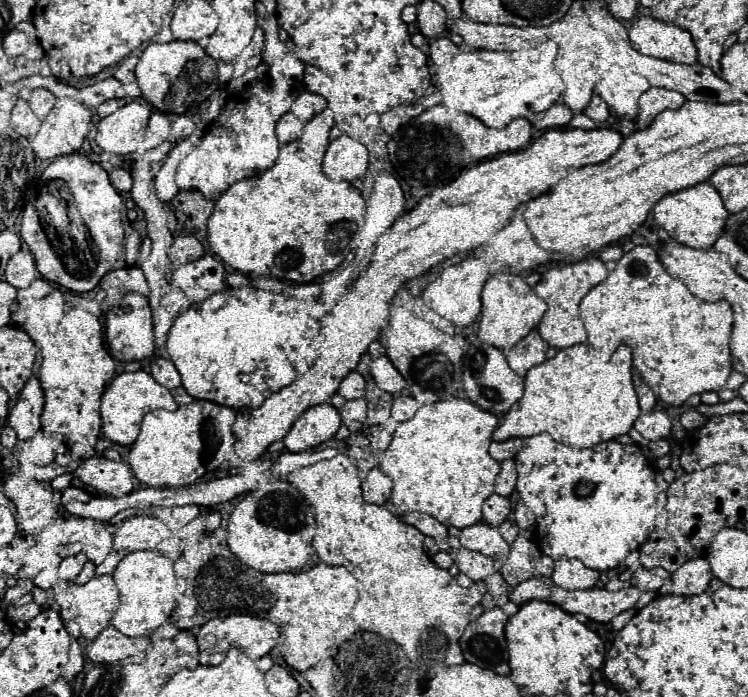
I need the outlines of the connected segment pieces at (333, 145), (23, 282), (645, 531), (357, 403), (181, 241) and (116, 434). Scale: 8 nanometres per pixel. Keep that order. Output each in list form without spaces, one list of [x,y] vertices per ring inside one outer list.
[[[340,136],[330,142],[328,152],[324,156],[324,172],[332,180],[354,180],[362,178],[368,166],[366,148],[350,138]]]
[[[20,250],[6,264],[6,280],[16,290],[28,288],[36,280],[36,262],[30,250]]]
[[[540,432],[524,438],[524,444],[516,454],[516,470],[516,490],[538,516],[538,524],[544,530],[544,552],[554,560],[578,558],[592,570],[610,570],[630,552],[638,550],[656,528],[658,486],[654,480],[654,464],[640,452],[638,444],[608,440],[592,448],[578,450],[552,440],[546,432]]]
[[[354,398],[354,400],[346,400],[346,404],[340,408],[342,420],[352,432],[356,432],[366,420],[366,406],[368,406],[366,398]]]
[[[176,234],[172,246],[170,246],[170,258],[176,264],[184,264],[188,260],[200,258],[206,252],[204,244],[198,240],[198,236],[184,236],[184,234]]]
[[[136,370],[136,372],[122,372],[118,374],[106,388],[104,396],[102,396],[102,430],[104,434],[120,444],[120,446],[128,446],[136,440],[138,432],[140,432],[140,424],[144,420],[144,416],[152,410],[176,410],[178,404],[172,398],[170,390],[160,386],[158,382],[154,382],[154,378],[144,372],[144,370]]]

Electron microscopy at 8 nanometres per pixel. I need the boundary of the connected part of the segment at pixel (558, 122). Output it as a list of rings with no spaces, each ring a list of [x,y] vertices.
[[[554,104],[552,108],[548,108],[542,114],[536,114],[532,124],[536,128],[566,128],[574,118],[572,108],[568,108],[566,104]]]

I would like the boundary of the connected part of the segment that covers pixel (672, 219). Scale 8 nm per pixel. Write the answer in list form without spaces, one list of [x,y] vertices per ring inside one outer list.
[[[700,182],[692,188],[686,188],[676,194],[664,196],[656,208],[654,208],[656,222],[680,244],[690,248],[708,250],[714,246],[718,236],[722,234],[722,228],[730,216],[728,208],[724,208],[724,198],[720,192],[716,192],[716,186],[712,182]]]

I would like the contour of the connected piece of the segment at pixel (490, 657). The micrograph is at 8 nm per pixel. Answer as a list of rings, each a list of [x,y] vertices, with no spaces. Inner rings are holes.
[[[498,606],[486,610],[480,618],[472,620],[460,638],[464,660],[468,664],[480,664],[480,668],[492,668],[492,672],[508,676],[510,662],[508,640],[504,634],[506,622],[508,614],[502,612],[502,608]]]

